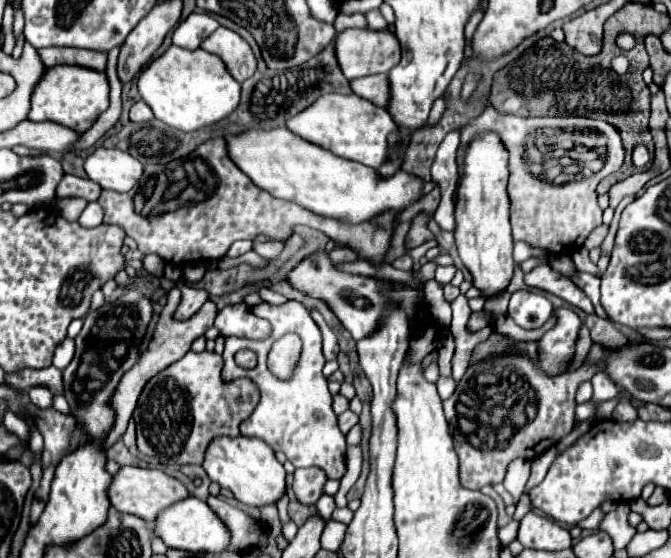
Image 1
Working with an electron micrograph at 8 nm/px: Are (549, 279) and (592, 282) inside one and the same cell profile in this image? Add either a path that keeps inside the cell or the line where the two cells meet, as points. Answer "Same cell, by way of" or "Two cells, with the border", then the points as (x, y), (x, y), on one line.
Two cells, with the border (571, 277), (572, 281), (575, 281), (575, 284), (586, 293), (594, 304), (595, 314)

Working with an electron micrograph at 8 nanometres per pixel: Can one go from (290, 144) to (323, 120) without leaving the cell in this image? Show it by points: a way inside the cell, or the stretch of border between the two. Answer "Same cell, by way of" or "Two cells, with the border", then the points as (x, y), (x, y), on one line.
Two cells, with the border (286, 127), (292, 133), (302, 137), (302, 139), (314, 143), (314, 145), (318, 145), (322, 149), (327, 149), (338, 157), (351, 159), (378, 170)

